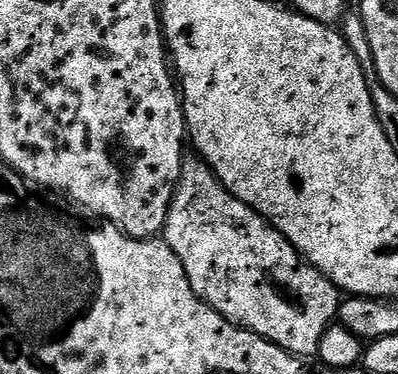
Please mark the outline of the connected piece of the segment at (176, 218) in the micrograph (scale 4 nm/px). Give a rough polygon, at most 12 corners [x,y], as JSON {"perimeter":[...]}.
{"perimeter":[[197,154],[164,239],[203,304],[317,357],[340,290]]}

